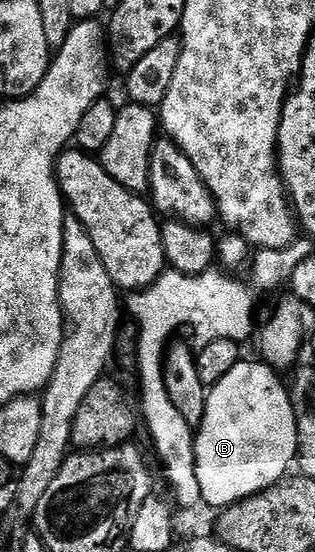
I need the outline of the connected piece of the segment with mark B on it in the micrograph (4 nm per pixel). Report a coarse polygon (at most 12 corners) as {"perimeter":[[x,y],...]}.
{"perimeter":[[242,359],[205,397],[201,499],[224,510],[286,479],[297,417]]}

